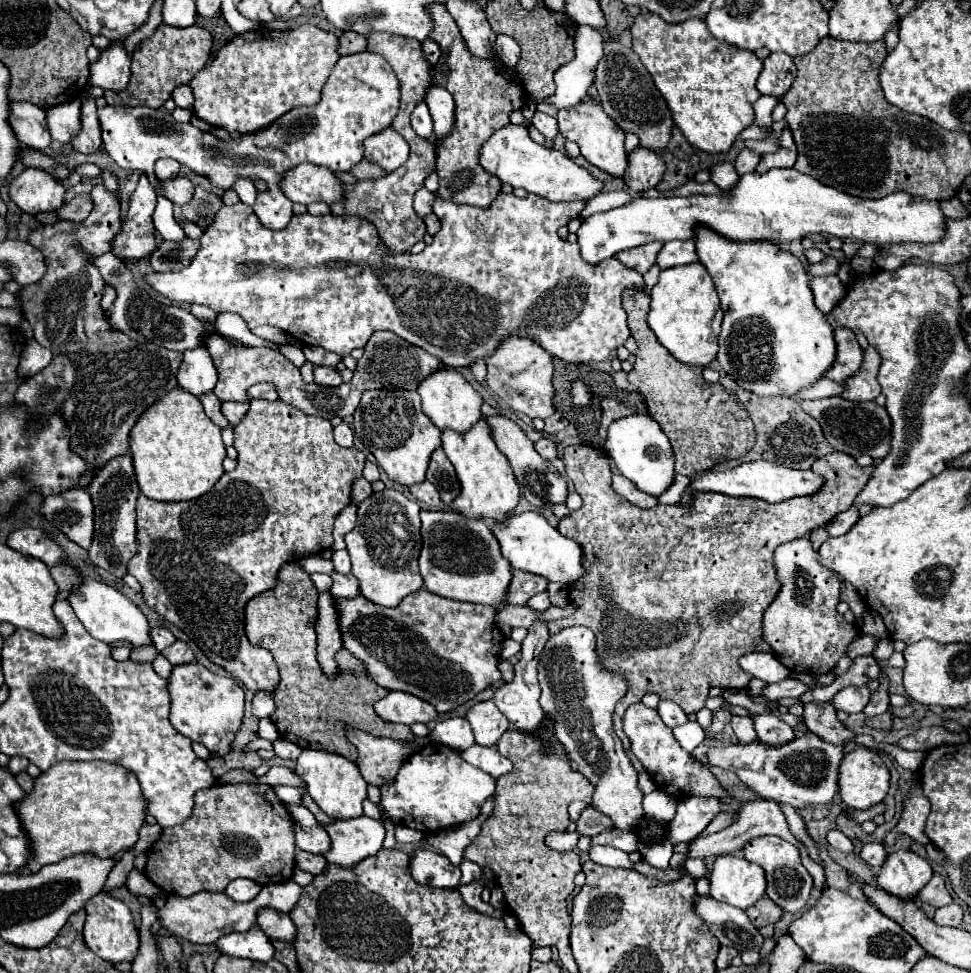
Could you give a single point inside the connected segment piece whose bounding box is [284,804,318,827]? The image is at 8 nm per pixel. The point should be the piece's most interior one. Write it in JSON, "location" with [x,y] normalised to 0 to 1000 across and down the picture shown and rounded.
{"location":[310,838]}

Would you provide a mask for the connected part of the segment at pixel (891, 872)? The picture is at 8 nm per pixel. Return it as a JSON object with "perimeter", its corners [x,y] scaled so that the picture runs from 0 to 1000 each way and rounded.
{"perimeter":[[[925,874],[910,886],[902,911],[927,925],[941,925],[960,902],[958,888],[939,874]]]}

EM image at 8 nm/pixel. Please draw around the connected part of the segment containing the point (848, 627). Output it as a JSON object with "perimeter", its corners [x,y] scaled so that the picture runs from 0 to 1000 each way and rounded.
{"perimeter":[[[832,553],[801,561],[797,578],[805,604],[787,629],[785,654],[797,666],[799,676],[816,691],[851,693],[867,674],[871,674],[873,662],[886,652],[886,645],[871,639],[861,627],[865,619],[865,594],[842,578],[842,567],[838,567]]]}

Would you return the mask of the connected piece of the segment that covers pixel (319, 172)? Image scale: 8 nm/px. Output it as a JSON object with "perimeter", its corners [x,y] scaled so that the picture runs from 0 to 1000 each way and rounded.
{"perimeter":[[[309,169],[301,173],[292,181],[288,191],[301,208],[309,210],[321,210],[321,208],[344,210],[356,203],[354,189],[350,187],[350,183],[336,171],[325,169]]]}

